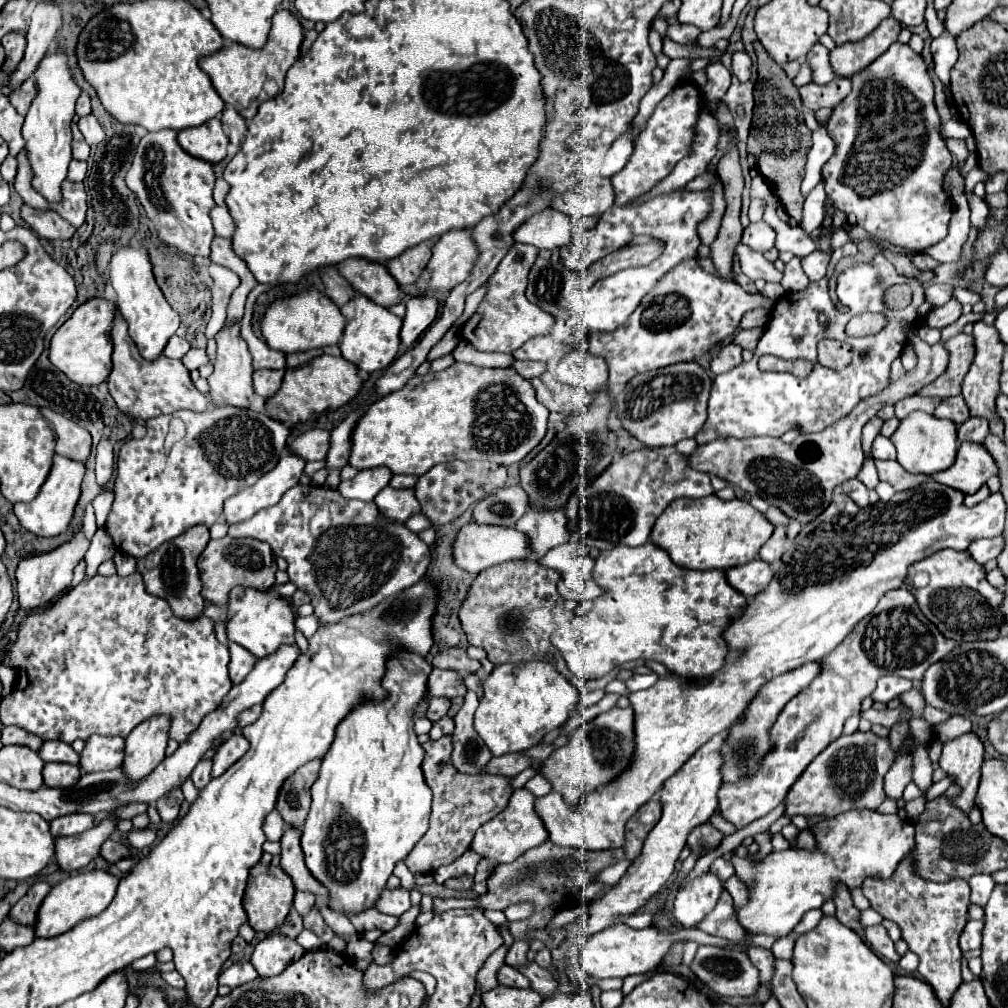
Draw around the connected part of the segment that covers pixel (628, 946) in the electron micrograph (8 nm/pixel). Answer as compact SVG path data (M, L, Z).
M618 923L614 927L608 927L596 935L592 935L586 945L582 947L582 951L578 953L578 963L580 967L594 975L596 979L606 979L606 977L628 977L628 975L634 975L634 973L648 973L648 971L654 971L662 957L666 955L666 951L670 949L676 941L695 941L699 945L712 945L726 948L726 946L734 945L734 942L710 936L698 929L684 929L675 933L666 933L666 931L658 931L658 929L632 929L624 923Z

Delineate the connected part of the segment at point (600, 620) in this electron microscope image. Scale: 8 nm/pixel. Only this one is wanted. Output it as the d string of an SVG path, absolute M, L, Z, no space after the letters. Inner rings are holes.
M648 541L642 547L614 547L610 551L602 551L596 559L594 577L598 585L608 589L608 593L594 601L592 609L584 617L574 617L558 627L550 637L552 645L564 655L568 669L576 677L600 679L622 663L634 659L660 661L670 669L670 673L688 679L710 677L724 665L726 643L722 641L722 631L742 615L748 603L744 595L728 585L724 571L692 571L678 567L664 549Z

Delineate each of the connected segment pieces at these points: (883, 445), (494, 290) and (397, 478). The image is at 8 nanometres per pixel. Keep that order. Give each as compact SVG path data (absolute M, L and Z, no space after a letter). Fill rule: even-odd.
M878 435L874 445L872 445L872 457L874 459L890 459L890 461L894 461L896 459L896 449L894 449L892 441L888 437L884 437L884 435Z
M514 243L514 247L510 247L506 257L498 263L496 271L486 281L488 291L486 291L482 303L478 305L476 313L462 327L462 339L468 341L474 349L512 353L518 347L522 347L528 339L550 333L550 329L554 325L554 317L526 299L528 271L534 265L536 257L538 257L536 247Z
M394 475L392 481L390 481L390 485L398 487L398 489L402 489L402 487L406 489L406 487L414 487L416 481L418 481L416 475Z

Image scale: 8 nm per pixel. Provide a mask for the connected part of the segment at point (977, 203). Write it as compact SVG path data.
M972 195L968 199L968 203L970 203L970 211L972 211L972 227L976 227L976 231L982 231L986 227L986 215L990 209L988 209L986 201L976 195Z

